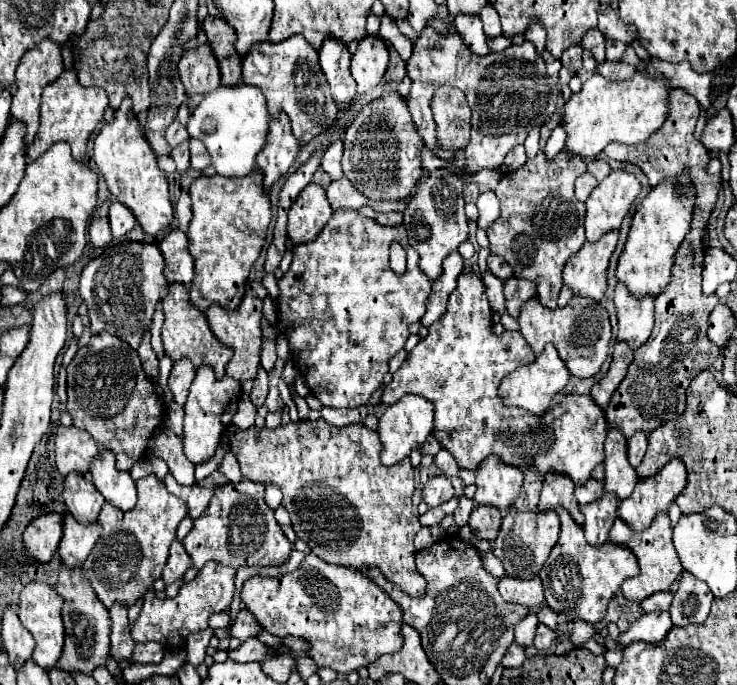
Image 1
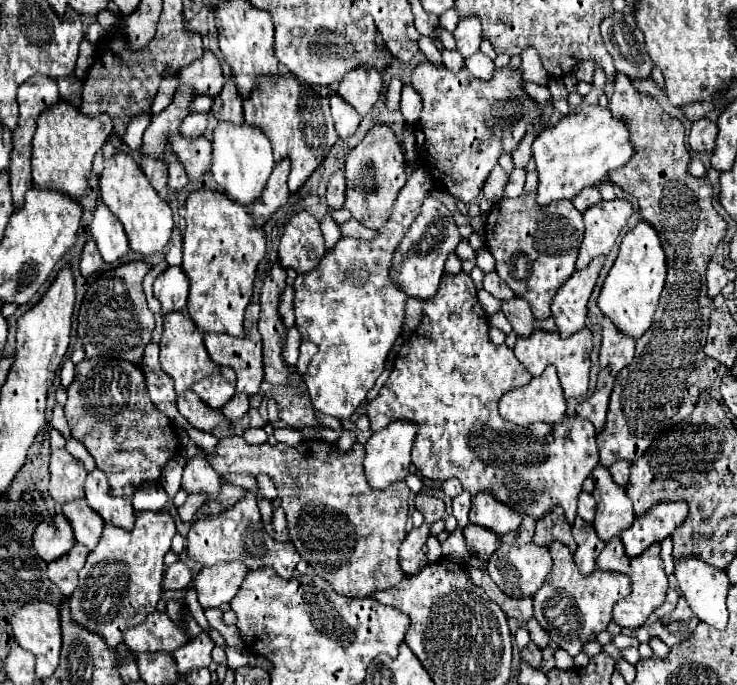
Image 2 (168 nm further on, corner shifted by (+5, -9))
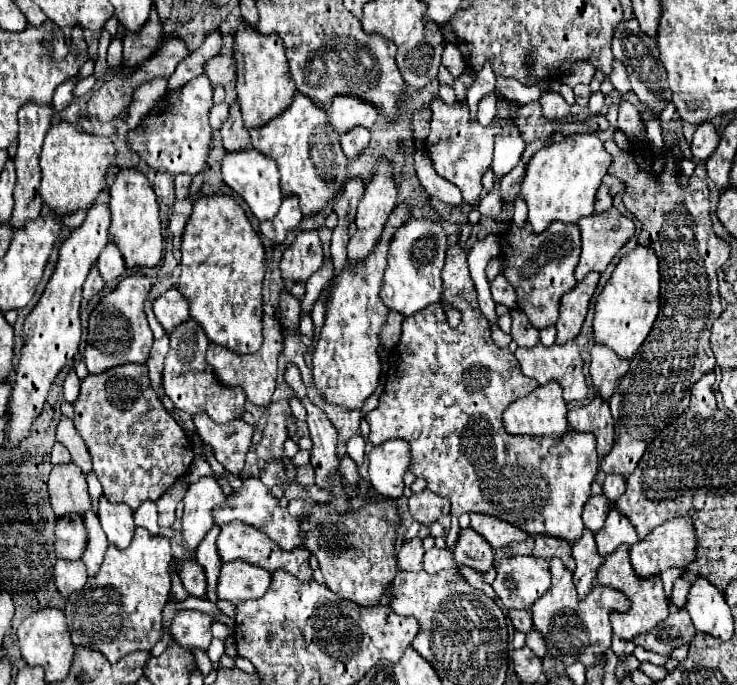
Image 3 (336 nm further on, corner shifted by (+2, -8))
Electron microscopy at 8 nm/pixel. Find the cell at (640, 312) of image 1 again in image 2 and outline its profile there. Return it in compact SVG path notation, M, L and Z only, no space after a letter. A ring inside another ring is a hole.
M605 317L603 343L599 353L601 367L611 367L611 373L617 375L623 367L627 367L633 361L633 357L635 357L635 339L627 337L613 325L613 321Z

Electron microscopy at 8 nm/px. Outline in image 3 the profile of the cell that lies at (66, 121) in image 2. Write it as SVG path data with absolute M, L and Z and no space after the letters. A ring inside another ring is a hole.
M70 122L52 124L44 138L40 166L42 166L42 184L40 196L44 204L56 214L66 216L76 210L86 210L106 188L108 168L114 164L116 150L108 138L96 134L82 134Z

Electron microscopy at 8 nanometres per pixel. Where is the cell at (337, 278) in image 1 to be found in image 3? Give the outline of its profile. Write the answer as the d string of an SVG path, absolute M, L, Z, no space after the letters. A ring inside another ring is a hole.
M400 204L390 214L386 222L384 236L374 254L370 254L362 264L354 270L344 270L334 286L328 300L326 322L322 326L322 334L314 352L314 382L318 390L324 394L326 402L344 406L344 408L362 408L368 396L374 394L380 378L380 358L378 358L378 332L386 322L388 308L382 304L378 290L382 284L382 272L386 270L386 252L388 242L394 232L410 220L410 210L406 204Z

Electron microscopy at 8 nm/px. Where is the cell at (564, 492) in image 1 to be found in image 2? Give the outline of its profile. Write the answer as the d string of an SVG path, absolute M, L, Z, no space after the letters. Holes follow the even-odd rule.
M553 505L553 509L549 509L545 513L545 517L541 517L537 521L537 529L535 529L533 541L537 545L549 545L551 541L563 541L571 549L571 553L575 553L577 543L575 543L575 539L571 535L571 525L563 517L561 505Z

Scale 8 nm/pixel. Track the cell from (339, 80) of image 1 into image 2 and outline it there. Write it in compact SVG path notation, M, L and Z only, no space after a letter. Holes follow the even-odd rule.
M337 91L329 95L329 103L331 103L331 115L335 119L335 129L341 139L347 139L349 135L355 133L357 125L361 123L361 115Z

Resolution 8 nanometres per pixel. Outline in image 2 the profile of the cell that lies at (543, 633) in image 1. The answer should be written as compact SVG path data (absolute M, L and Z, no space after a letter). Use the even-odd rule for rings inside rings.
M529 641L529 645L523 649L521 657L523 657L531 667L539 667L541 661L543 661L543 657L541 657L541 649L539 649L533 641Z

